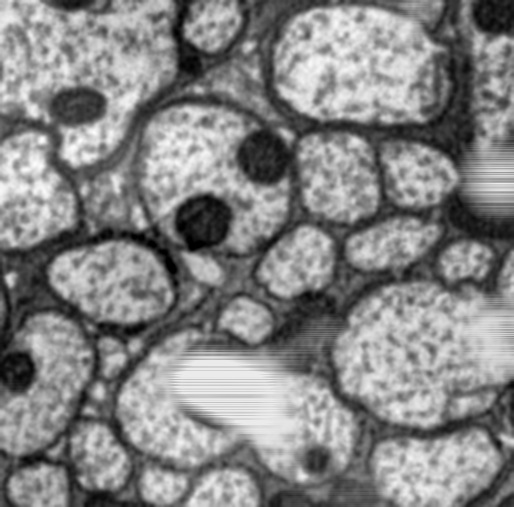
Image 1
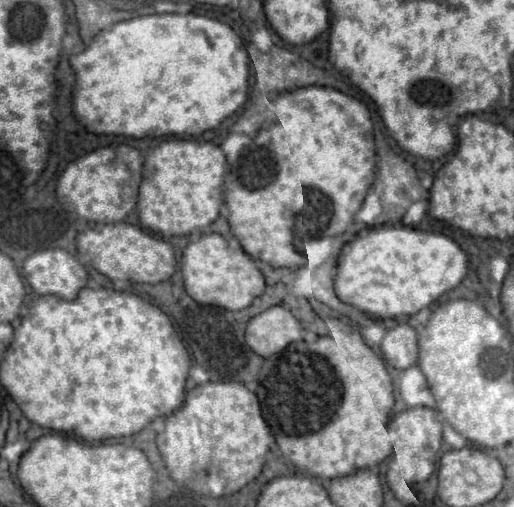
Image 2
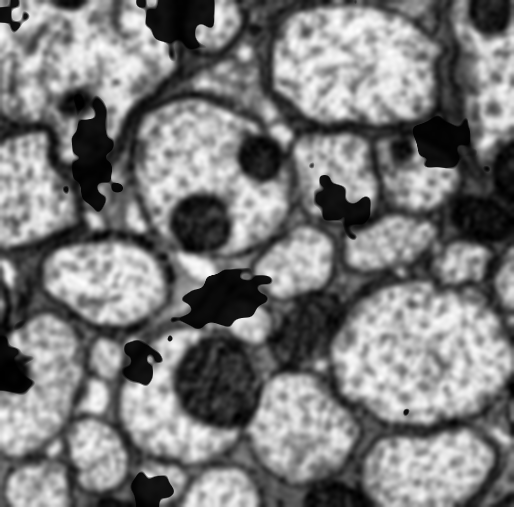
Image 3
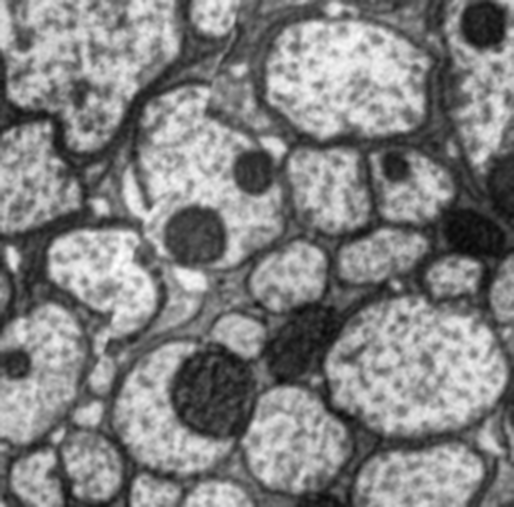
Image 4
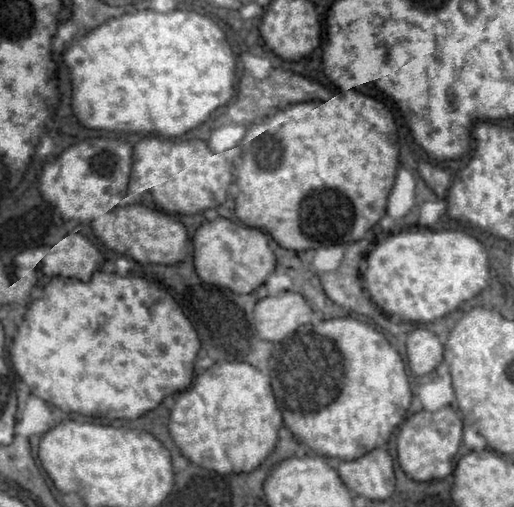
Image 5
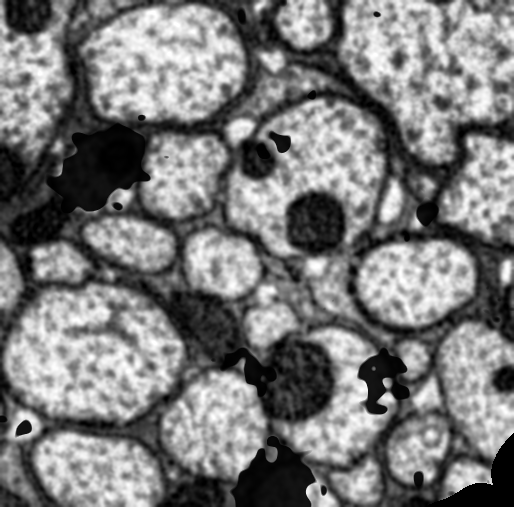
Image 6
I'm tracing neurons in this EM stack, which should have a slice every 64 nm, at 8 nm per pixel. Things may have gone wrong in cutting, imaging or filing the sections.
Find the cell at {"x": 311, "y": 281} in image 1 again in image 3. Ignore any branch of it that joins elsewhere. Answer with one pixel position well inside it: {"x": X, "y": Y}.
{"x": 301, "y": 263}

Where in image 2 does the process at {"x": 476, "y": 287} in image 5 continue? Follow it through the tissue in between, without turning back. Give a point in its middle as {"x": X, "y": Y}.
{"x": 387, "y": 271}

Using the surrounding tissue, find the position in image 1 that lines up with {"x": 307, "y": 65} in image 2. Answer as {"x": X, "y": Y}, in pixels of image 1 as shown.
{"x": 201, "y": 76}

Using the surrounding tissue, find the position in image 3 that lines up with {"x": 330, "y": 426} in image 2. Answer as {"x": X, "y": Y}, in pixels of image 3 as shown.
{"x": 188, "y": 415}

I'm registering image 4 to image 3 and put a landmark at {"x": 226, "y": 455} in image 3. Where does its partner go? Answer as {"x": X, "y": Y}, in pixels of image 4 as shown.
{"x": 221, "y": 468}

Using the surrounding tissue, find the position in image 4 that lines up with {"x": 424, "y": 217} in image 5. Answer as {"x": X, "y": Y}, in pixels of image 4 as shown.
{"x": 106, "y": 212}

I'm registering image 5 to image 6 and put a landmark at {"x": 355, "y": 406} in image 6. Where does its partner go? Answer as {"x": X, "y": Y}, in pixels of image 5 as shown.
{"x": 367, "y": 398}

